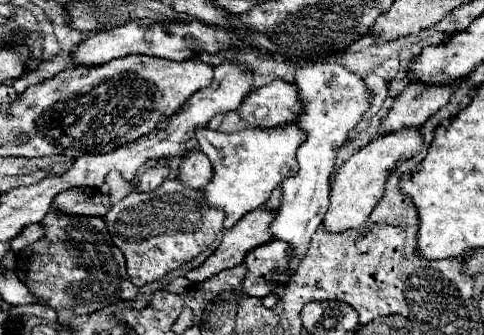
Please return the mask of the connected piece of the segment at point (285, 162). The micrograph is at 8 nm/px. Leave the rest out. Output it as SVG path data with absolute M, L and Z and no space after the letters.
M294 123L284 129L246 129L238 133L200 129L196 131L196 137L214 169L210 183L202 187L202 195L208 207L226 213L224 229L230 229L240 217L262 207L280 181L296 173L296 149L298 141L304 139Z

